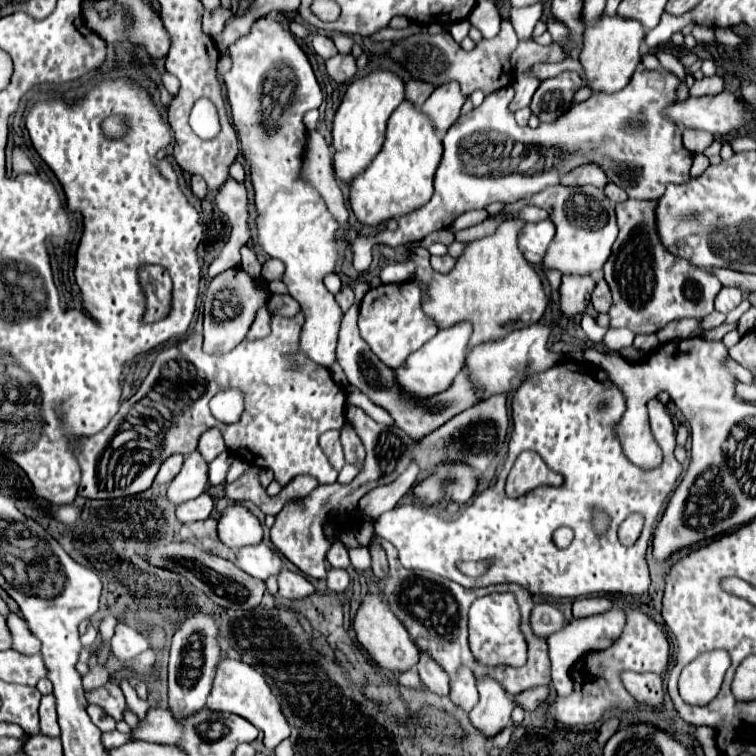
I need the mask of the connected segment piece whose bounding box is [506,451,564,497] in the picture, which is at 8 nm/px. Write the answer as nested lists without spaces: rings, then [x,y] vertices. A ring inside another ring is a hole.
[[[524,451],[518,456],[508,475],[506,493],[510,497],[522,497],[530,489],[536,489],[540,485],[560,485],[562,481],[562,475],[550,471],[540,455],[536,455],[534,451]]]

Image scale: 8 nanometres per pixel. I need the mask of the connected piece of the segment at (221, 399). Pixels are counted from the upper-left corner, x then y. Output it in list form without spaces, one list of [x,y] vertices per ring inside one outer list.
[[[228,387],[226,391],[220,391],[212,397],[212,401],[210,401],[212,415],[224,423],[236,423],[244,411],[242,401],[244,401],[242,391],[236,387]]]

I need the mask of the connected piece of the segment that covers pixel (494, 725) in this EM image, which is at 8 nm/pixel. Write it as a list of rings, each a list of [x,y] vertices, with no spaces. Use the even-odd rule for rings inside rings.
[[[494,677],[478,679],[480,701],[470,711],[470,719],[474,727],[478,727],[484,735],[492,737],[504,727],[512,725],[512,711],[516,707],[514,697],[506,693],[504,685]]]

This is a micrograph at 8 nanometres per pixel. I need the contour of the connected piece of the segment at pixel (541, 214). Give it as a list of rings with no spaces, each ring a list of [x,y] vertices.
[[[524,207],[518,213],[518,219],[522,221],[540,221],[540,219],[548,219],[548,211],[540,209],[540,207]]]

